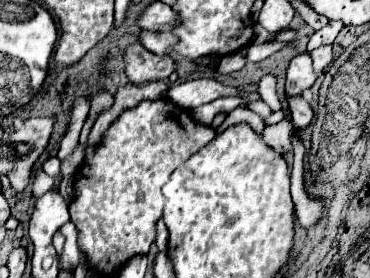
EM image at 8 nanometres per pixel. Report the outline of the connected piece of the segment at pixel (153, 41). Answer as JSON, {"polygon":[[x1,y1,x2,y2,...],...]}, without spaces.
{"polygon":[[141,31,139,43,145,45,153,53,169,53,169,45,175,43,175,37,171,33,155,33,155,31]]}

